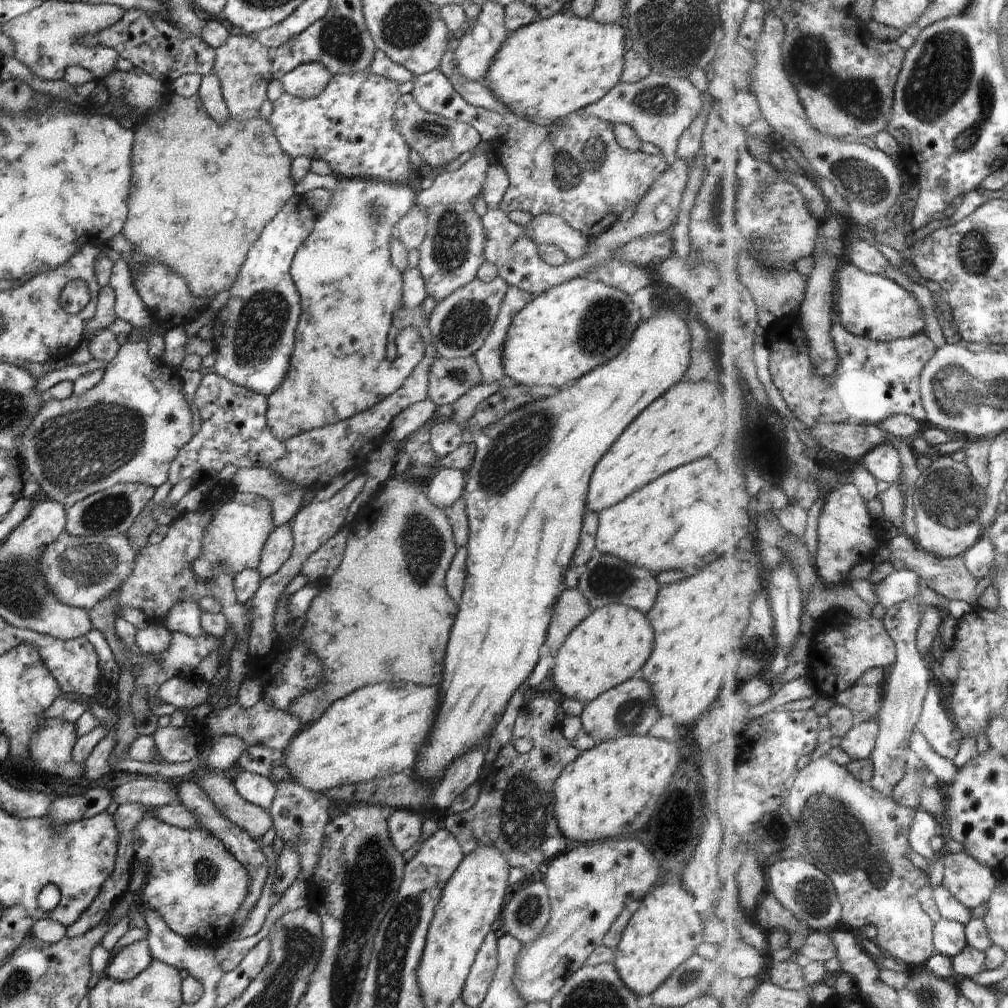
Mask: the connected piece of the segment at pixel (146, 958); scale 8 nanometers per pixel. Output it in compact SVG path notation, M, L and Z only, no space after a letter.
M147 939L125 946L116 956L111 956L104 972L117 981L133 979L139 975L152 960Z

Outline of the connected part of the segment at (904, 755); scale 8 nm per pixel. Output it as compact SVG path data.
M916 596L912 600L890 607L884 617L889 633L897 642L897 661L885 682L887 695L879 722L881 731L872 756L875 762L875 777L871 785L886 796L892 796L894 789L906 776L908 754L912 750L912 736L917 731L929 693L932 672L924 664L919 646L919 630L924 617L923 604L920 596Z

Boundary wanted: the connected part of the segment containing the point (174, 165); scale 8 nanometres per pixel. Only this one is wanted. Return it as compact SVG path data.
M171 91L168 93L167 100L162 102L161 109L156 114L140 120L137 129L133 131L133 142L132 180L130 180L127 198L129 213L122 230L123 235L141 256L141 259L144 259L146 262L154 259L163 265L169 266L176 274L184 278L192 294L210 301L219 292L229 290L236 282L248 251L254 246L264 227L282 210L286 202L295 195L294 180L291 177L291 160L293 158L280 148L272 126L266 119L262 119L260 116L243 121L229 118L223 125L216 124L216 121L212 120L212 117L206 112L201 98L197 94L191 97L181 97Z

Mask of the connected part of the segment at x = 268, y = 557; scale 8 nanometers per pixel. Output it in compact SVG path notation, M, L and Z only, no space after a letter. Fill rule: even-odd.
M286 523L272 529L261 552L261 561L257 571L260 579L272 576L288 560L293 549L293 534L291 523Z

